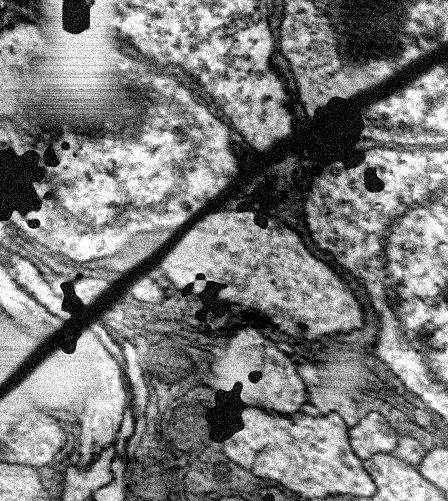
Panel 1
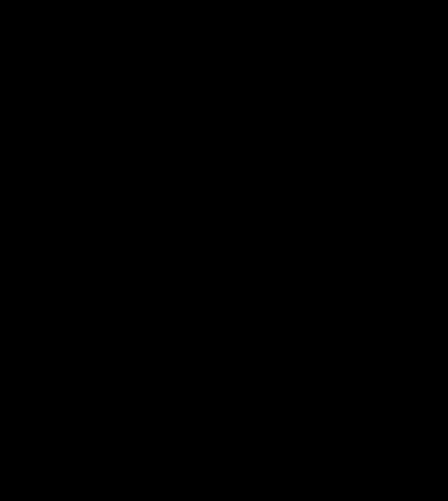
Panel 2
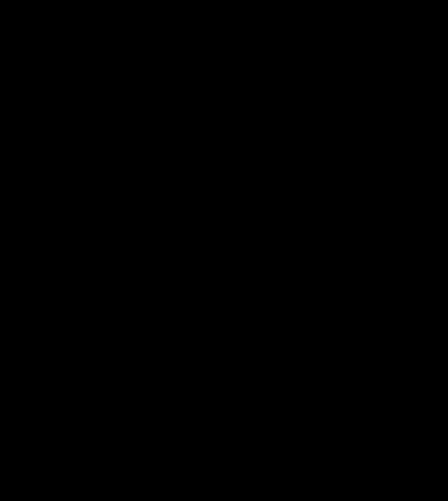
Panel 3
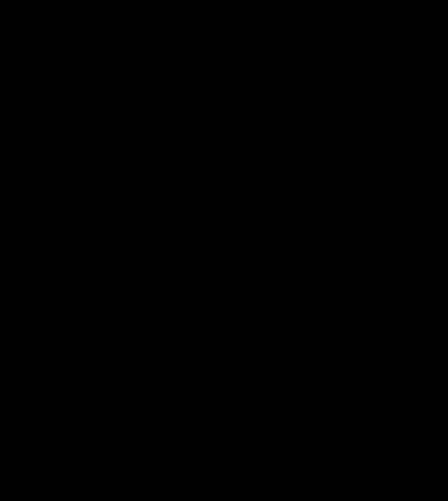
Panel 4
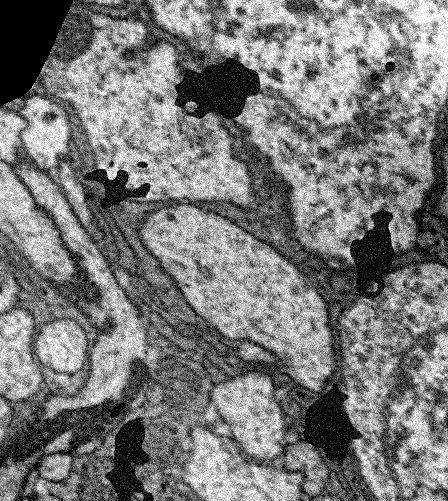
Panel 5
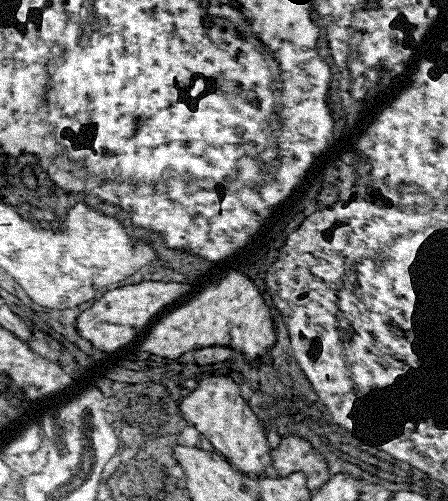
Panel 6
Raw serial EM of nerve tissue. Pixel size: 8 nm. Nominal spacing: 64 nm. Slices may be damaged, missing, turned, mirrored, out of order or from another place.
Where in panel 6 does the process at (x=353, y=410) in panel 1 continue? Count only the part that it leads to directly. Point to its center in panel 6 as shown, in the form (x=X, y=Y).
(x=293, y=455)

